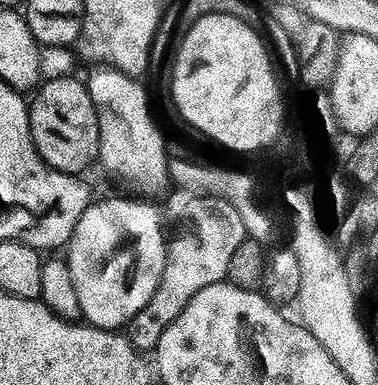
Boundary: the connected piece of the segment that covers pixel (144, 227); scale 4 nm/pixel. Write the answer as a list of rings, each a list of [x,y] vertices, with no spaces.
[[[101,201],[74,225],[66,244],[66,274],[93,328],[119,332],[156,292],[165,246],[165,232],[156,221],[157,216],[148,210]]]

